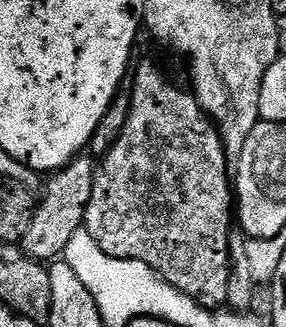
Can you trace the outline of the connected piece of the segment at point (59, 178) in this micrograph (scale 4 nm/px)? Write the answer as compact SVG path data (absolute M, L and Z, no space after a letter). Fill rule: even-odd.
M77 157L65 164L60 171L53 171L47 176L48 184L44 187L44 196L39 196L28 226L24 228L18 246L32 259L56 261L61 258L74 233L84 226L84 213L88 208L92 182L96 176L97 164L85 157Z

